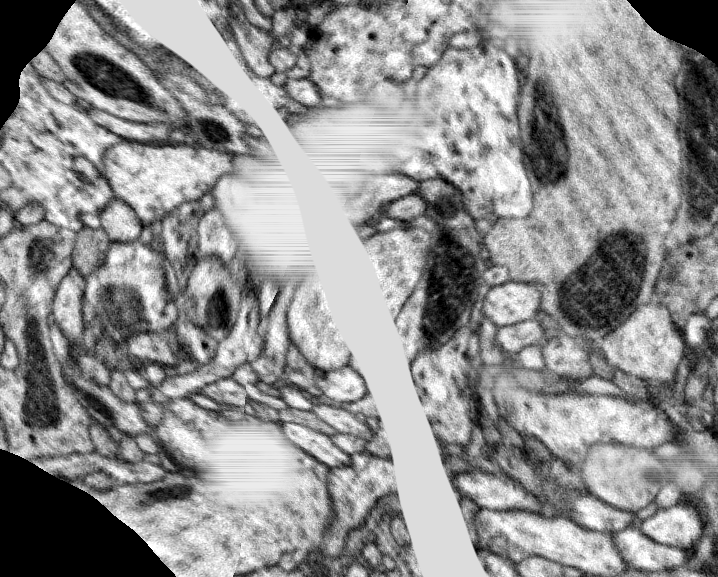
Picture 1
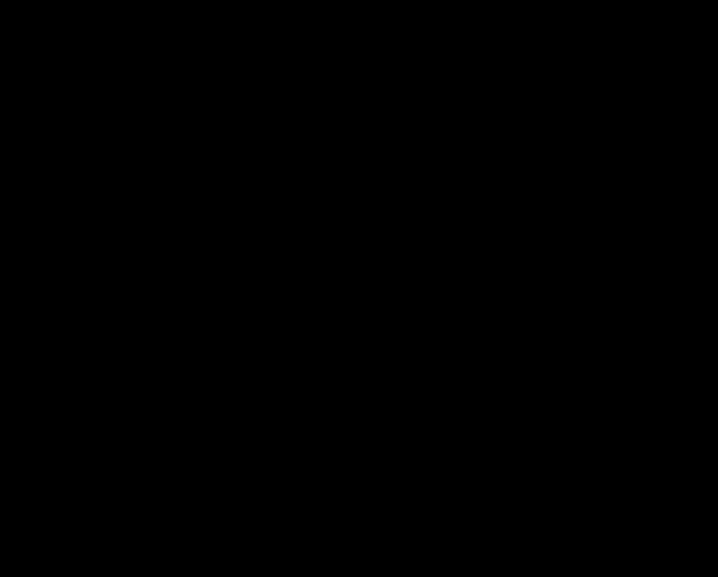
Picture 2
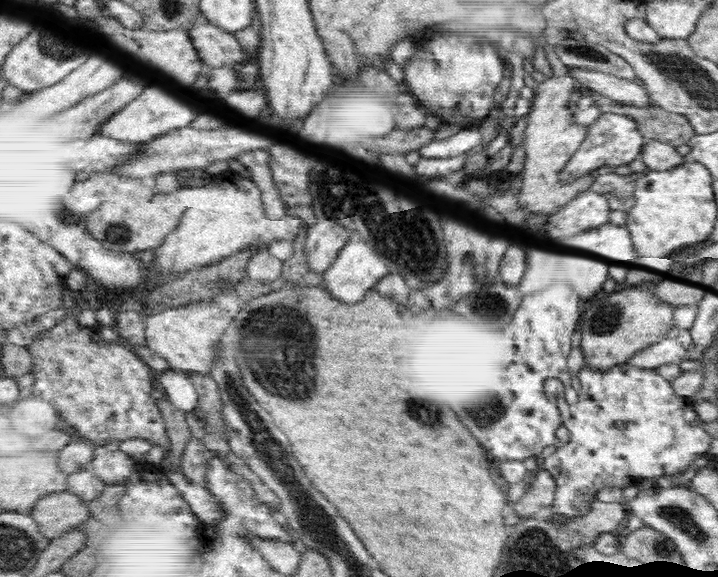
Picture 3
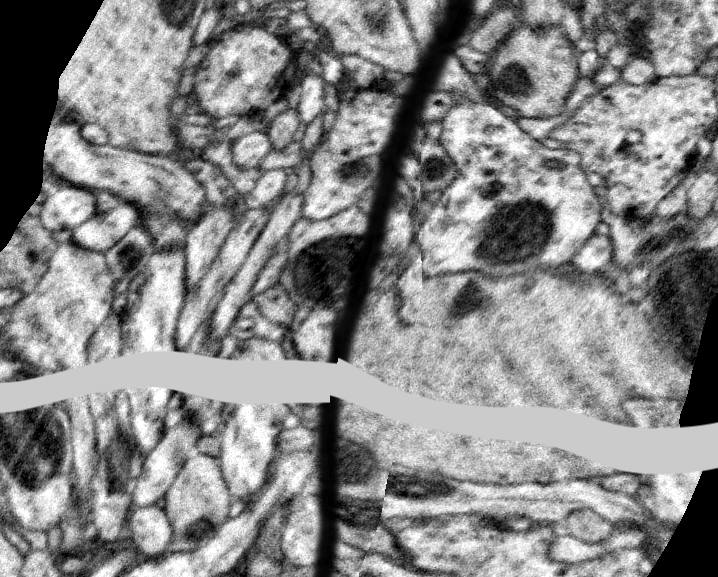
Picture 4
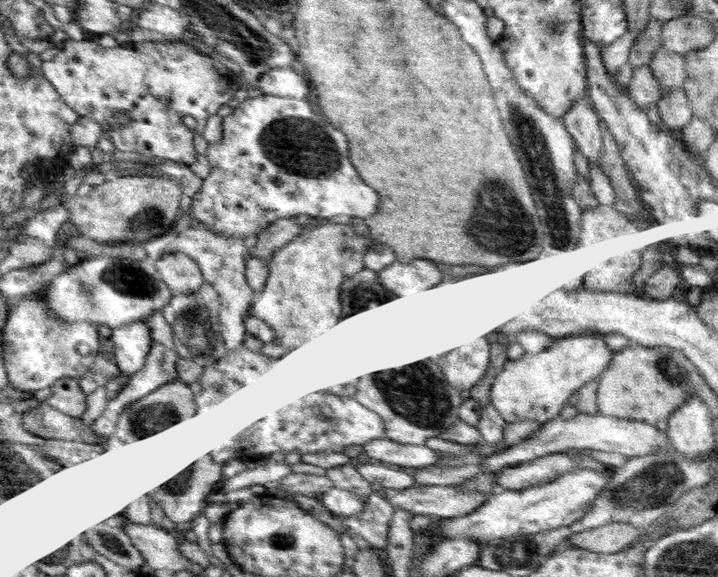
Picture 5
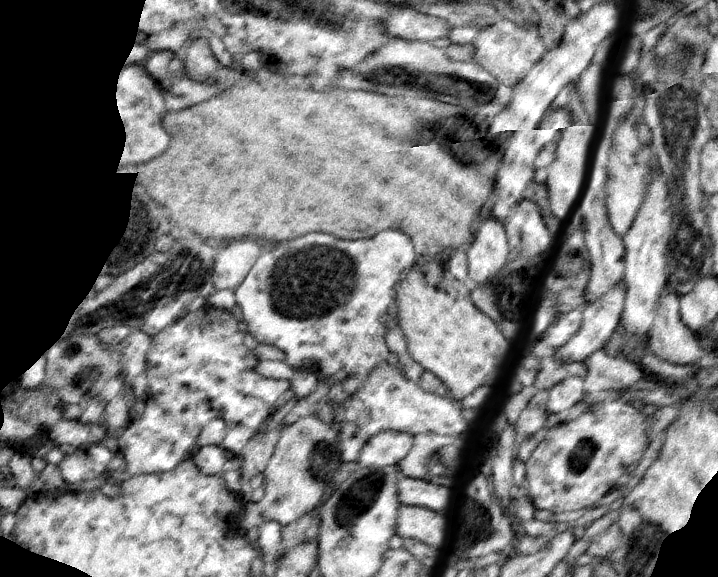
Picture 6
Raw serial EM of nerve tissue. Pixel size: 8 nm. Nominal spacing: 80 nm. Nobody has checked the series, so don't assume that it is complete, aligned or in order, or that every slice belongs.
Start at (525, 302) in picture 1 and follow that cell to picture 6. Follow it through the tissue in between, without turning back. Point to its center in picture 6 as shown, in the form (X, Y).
(489, 252)

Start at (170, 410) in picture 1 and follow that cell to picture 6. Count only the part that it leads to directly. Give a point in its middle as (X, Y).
(580, 461)

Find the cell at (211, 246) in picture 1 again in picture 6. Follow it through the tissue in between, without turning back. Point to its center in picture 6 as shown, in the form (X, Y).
(420, 522)

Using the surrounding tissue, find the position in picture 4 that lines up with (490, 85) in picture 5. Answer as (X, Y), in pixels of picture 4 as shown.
(463, 481)

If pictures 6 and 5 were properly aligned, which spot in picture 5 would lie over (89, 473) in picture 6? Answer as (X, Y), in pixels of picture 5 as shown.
(24, 25)

